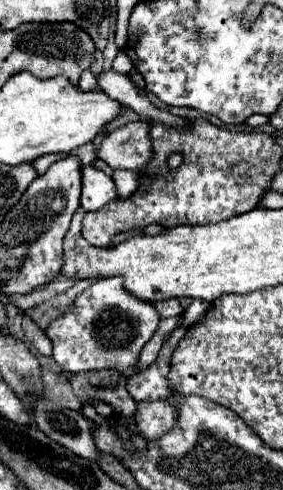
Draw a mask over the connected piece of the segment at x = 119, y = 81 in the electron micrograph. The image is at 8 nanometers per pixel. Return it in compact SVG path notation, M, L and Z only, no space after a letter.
M111 71L105 73L97 73L95 75L99 89L103 89L111 99L123 103L125 107L137 111L139 115L147 117L151 123L165 123L165 125L173 125L173 127L183 127L185 119L175 117L163 109L153 107L153 103L147 99L145 89L139 89L129 75L121 75Z

